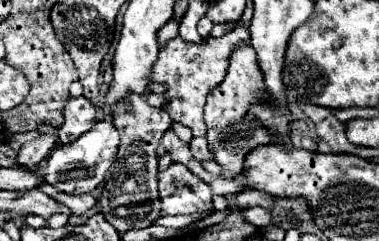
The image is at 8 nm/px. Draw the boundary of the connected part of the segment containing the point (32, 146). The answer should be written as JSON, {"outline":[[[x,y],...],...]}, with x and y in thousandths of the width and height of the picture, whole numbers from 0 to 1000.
{"outline":[[[103,560],[98,577],[87,577],[55,610],[55,627],[45,643],[45,676],[87,701],[124,635],[135,635],[140,610],[145,610],[145,560]]]}

